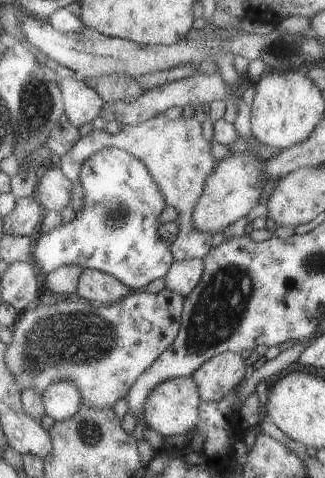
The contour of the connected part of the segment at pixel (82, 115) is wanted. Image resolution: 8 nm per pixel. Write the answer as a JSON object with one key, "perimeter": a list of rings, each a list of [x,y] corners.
{"perimeter":[[[62,77],[57,79],[56,84],[62,93],[63,112],[76,128],[83,124],[90,123],[93,118],[98,116],[103,100],[94,89],[91,89],[84,82],[84,78]]]}

